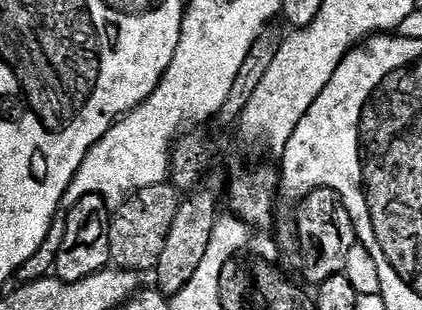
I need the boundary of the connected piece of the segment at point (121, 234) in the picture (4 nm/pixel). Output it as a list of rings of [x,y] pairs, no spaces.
[[[173,183],[144,186],[144,190],[133,192],[123,204],[113,209],[108,230],[108,246],[113,267],[124,268],[128,272],[142,274],[142,271],[153,269],[160,258],[160,250],[164,250],[164,242],[168,242],[168,230],[172,230],[172,221],[176,218],[176,210],[180,206],[182,196]]]

